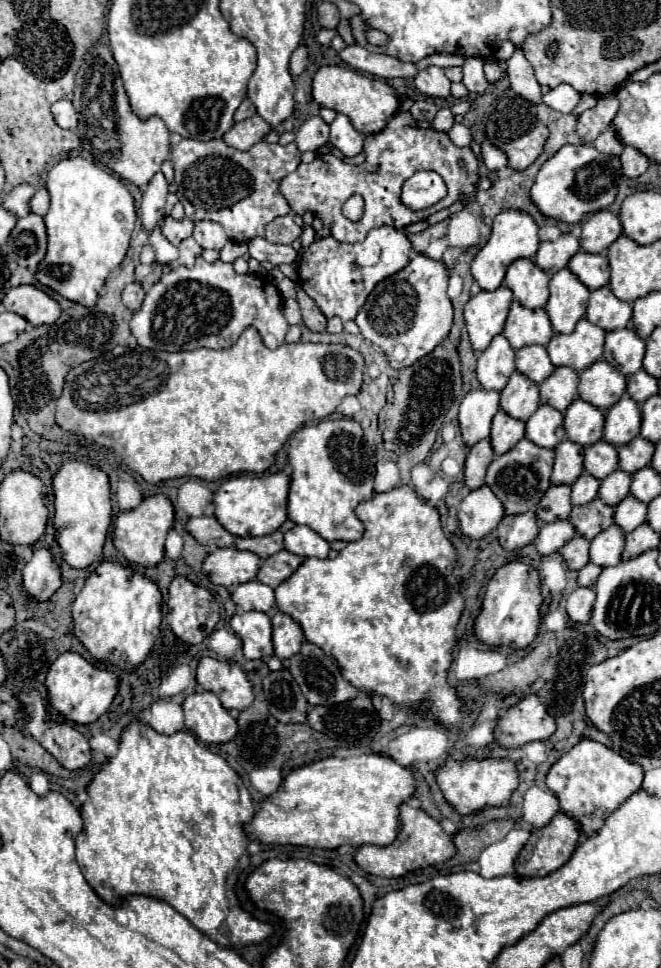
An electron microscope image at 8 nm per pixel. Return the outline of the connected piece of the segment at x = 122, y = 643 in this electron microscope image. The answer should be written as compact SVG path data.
M101 562L73 602L73 632L95 660L133 672L149 656L159 636L161 602L155 582L121 564Z

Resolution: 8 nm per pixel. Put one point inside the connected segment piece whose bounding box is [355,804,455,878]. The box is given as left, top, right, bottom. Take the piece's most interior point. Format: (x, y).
(422, 842)

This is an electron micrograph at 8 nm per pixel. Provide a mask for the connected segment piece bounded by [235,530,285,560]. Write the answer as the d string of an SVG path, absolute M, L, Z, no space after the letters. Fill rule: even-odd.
M277 530L269 536L261 536L261 538L235 538L235 548L249 550L265 560L265 558L277 554L279 550L283 550L285 546L283 546L283 534Z

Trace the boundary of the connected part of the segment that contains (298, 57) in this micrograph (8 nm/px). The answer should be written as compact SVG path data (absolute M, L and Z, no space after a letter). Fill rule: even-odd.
M299 46L293 54L291 54L291 60L289 60L289 70L293 76L299 76L303 70L305 70L305 64L307 64L307 48L305 46Z

